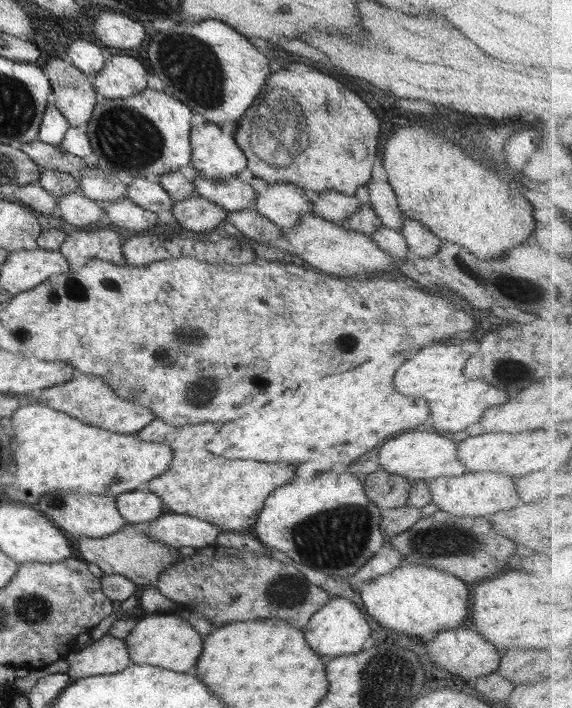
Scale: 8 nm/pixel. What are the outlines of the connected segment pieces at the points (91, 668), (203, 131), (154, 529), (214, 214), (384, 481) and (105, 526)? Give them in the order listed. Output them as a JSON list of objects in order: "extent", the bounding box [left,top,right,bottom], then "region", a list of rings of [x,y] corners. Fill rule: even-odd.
[{"extent":[66,634,132,680],"region":[[[106,634],[78,653],[71,649],[66,656],[70,680],[88,676],[116,674],[132,665],[125,639]]]},{"extent":[191,123,247,180],"region":[[[203,123],[191,128],[191,160],[198,174],[211,180],[236,178],[247,168],[247,157],[232,135],[225,134],[221,126]]]},{"extent":[146,511,221,549],"region":[[[167,511],[146,528],[150,539],[177,549],[181,546],[195,549],[212,546],[221,531],[206,520]]]},{"extent":[172,193,228,234],"region":[[[194,193],[188,199],[175,201],[172,205],[172,214],[185,233],[192,234],[195,232],[210,233],[218,228],[222,225],[222,221],[226,220],[228,211]]]},{"extent":[364,469,412,508],"region":[[[384,469],[368,473],[364,489],[370,501],[380,508],[400,508],[408,502],[412,482],[400,474],[390,474]]]},{"extent":[40,489,126,541],"region":[[[64,489],[51,490],[48,494],[40,496],[40,510],[52,521],[55,521],[56,527],[62,529],[71,540],[74,538],[73,541],[80,537],[99,539],[113,535],[126,524],[124,517],[116,507],[114,495],[72,493],[72,491]],[[54,498],[56,498],[56,502],[54,502]]]}]

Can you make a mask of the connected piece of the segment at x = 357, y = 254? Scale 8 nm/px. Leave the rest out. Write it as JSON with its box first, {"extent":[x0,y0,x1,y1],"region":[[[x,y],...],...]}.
{"extent":[283,212,412,278],"region":[[[313,212],[300,217],[300,221],[283,231],[284,238],[294,247],[294,255],[300,257],[307,267],[318,268],[321,272],[332,276],[348,276],[364,278],[377,275],[378,272],[391,271],[396,261],[407,260],[412,254],[408,251],[406,238],[396,230],[382,226],[372,236],[342,227],[339,223],[324,220]]]}

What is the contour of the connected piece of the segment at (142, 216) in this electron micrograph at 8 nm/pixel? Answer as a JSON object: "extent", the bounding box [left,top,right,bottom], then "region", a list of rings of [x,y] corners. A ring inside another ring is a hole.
{"extent":[102,199,159,235],"region":[[[118,199],[102,206],[110,224],[125,235],[152,232],[159,222],[158,215],[150,210],[144,210],[130,199]]]}

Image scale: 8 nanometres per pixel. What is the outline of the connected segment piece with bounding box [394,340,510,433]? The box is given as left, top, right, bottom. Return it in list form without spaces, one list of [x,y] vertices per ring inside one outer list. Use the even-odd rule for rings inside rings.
[[[436,342],[414,352],[412,360],[406,360],[396,376],[394,389],[404,396],[424,398],[428,402],[434,423],[431,430],[439,432],[460,432],[482,418],[487,408],[508,402],[508,394],[490,386],[482,379],[468,379],[462,372],[471,354],[462,350],[462,342]]]

